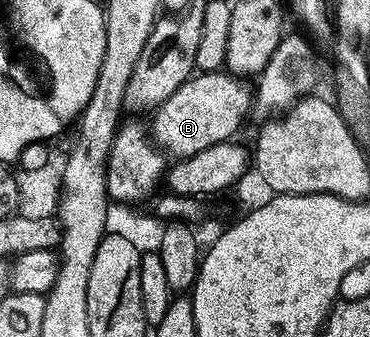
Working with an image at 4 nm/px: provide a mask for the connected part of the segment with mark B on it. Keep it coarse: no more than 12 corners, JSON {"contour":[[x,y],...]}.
{"contour":[[195,73],[153,111],[150,134],[177,159],[233,139],[249,81]]}

